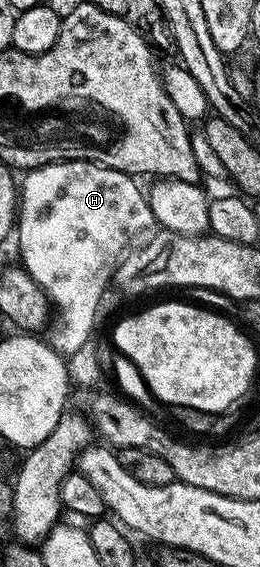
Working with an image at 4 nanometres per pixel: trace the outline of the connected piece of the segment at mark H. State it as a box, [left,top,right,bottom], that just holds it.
[16,160,155,339]

